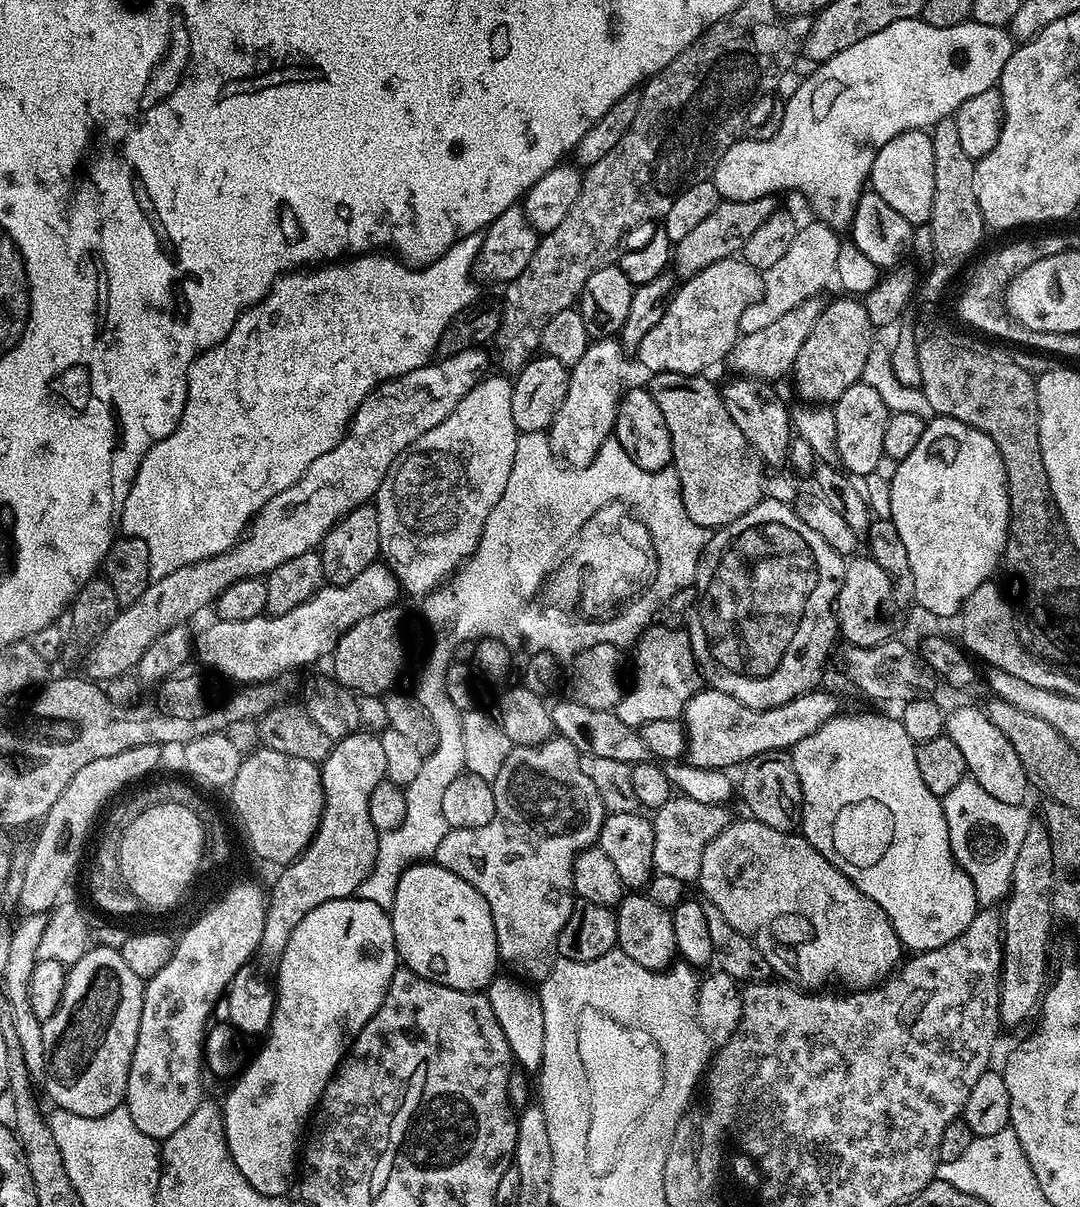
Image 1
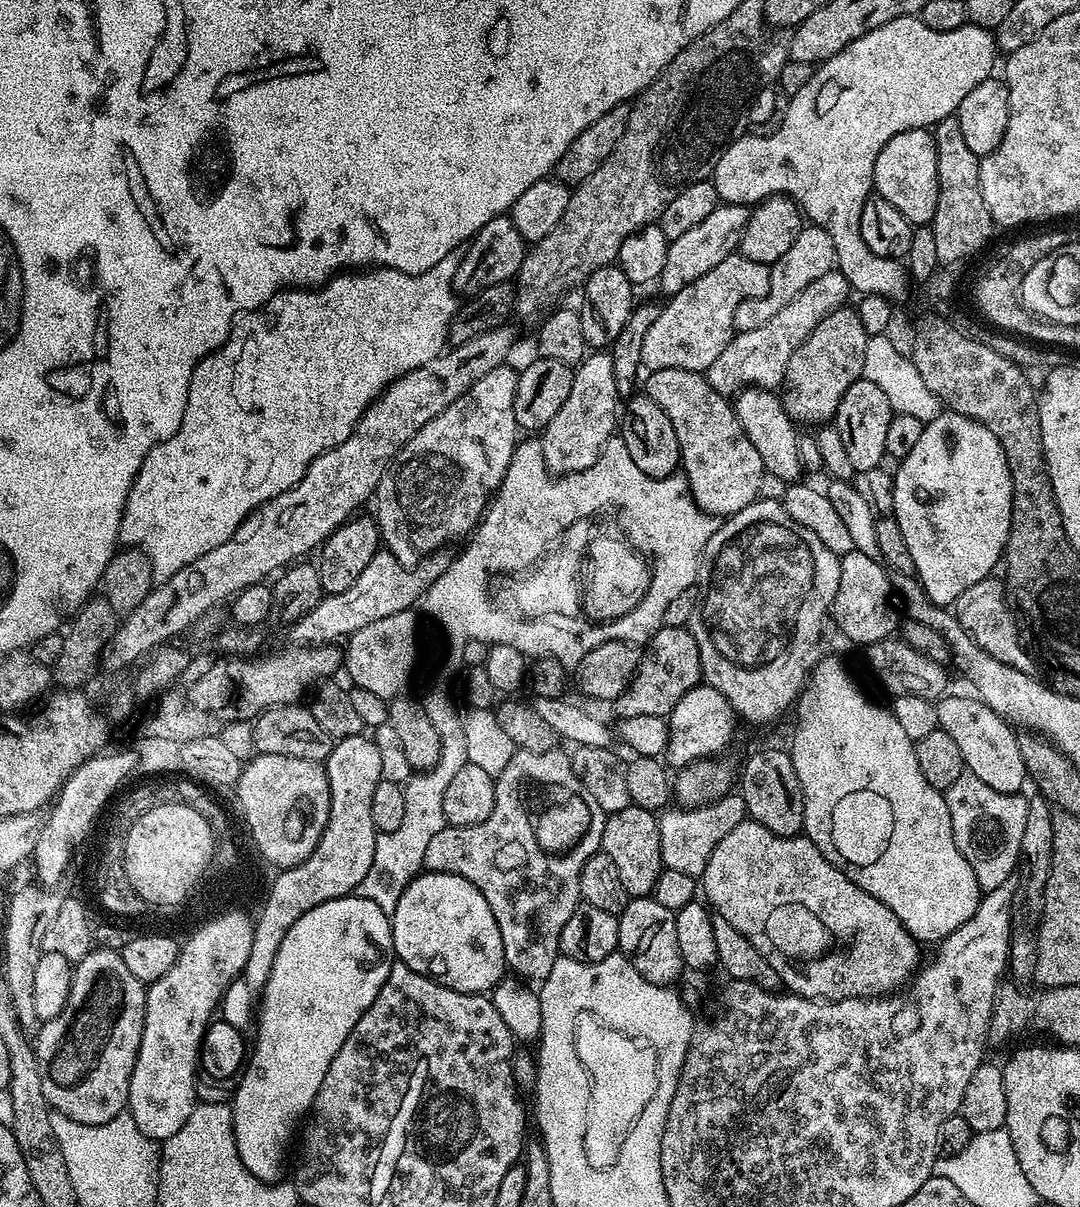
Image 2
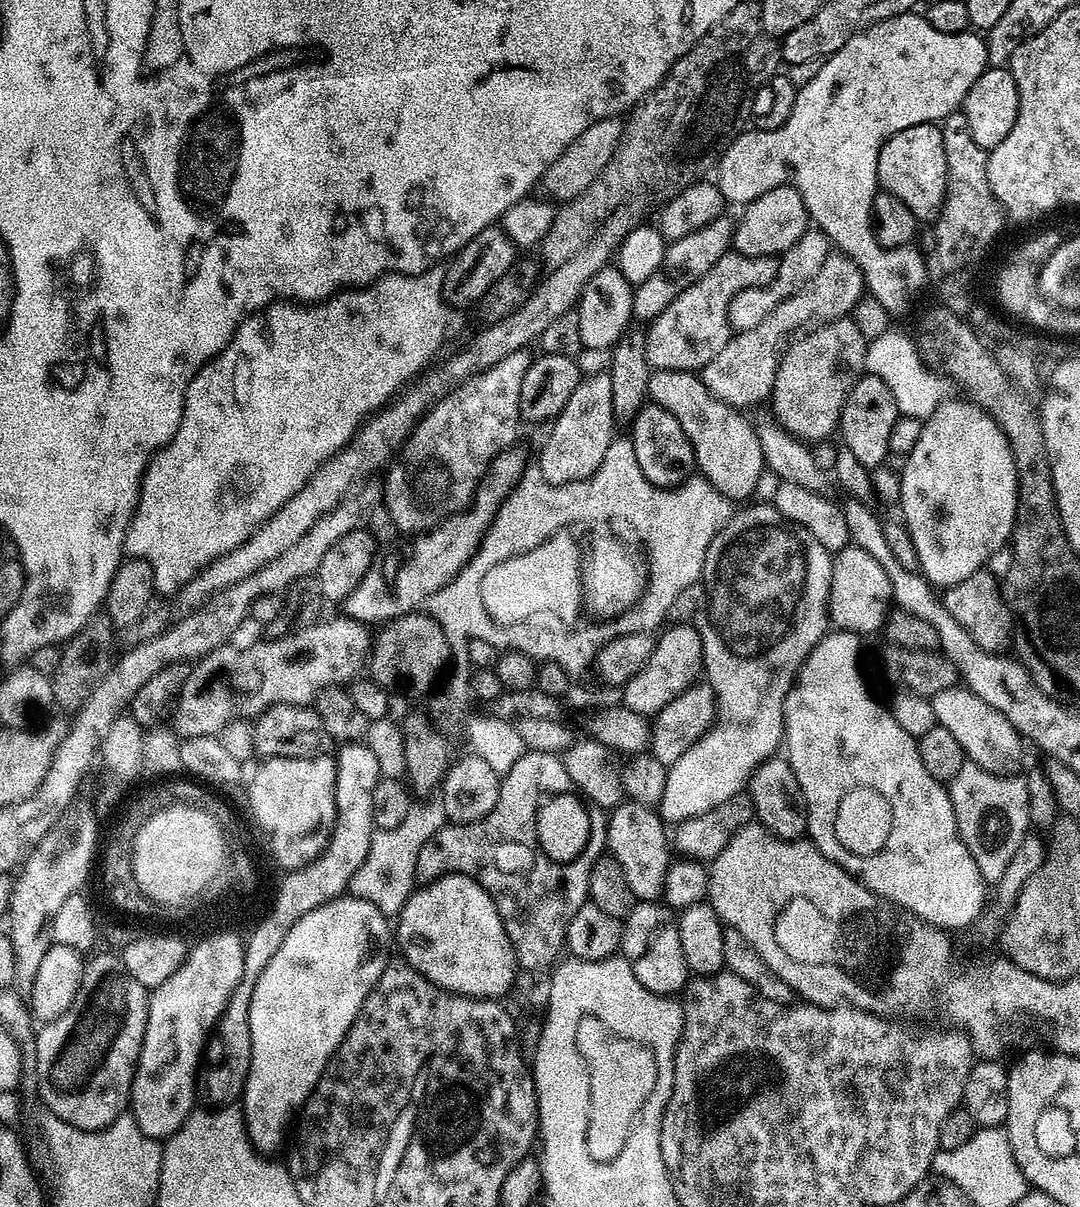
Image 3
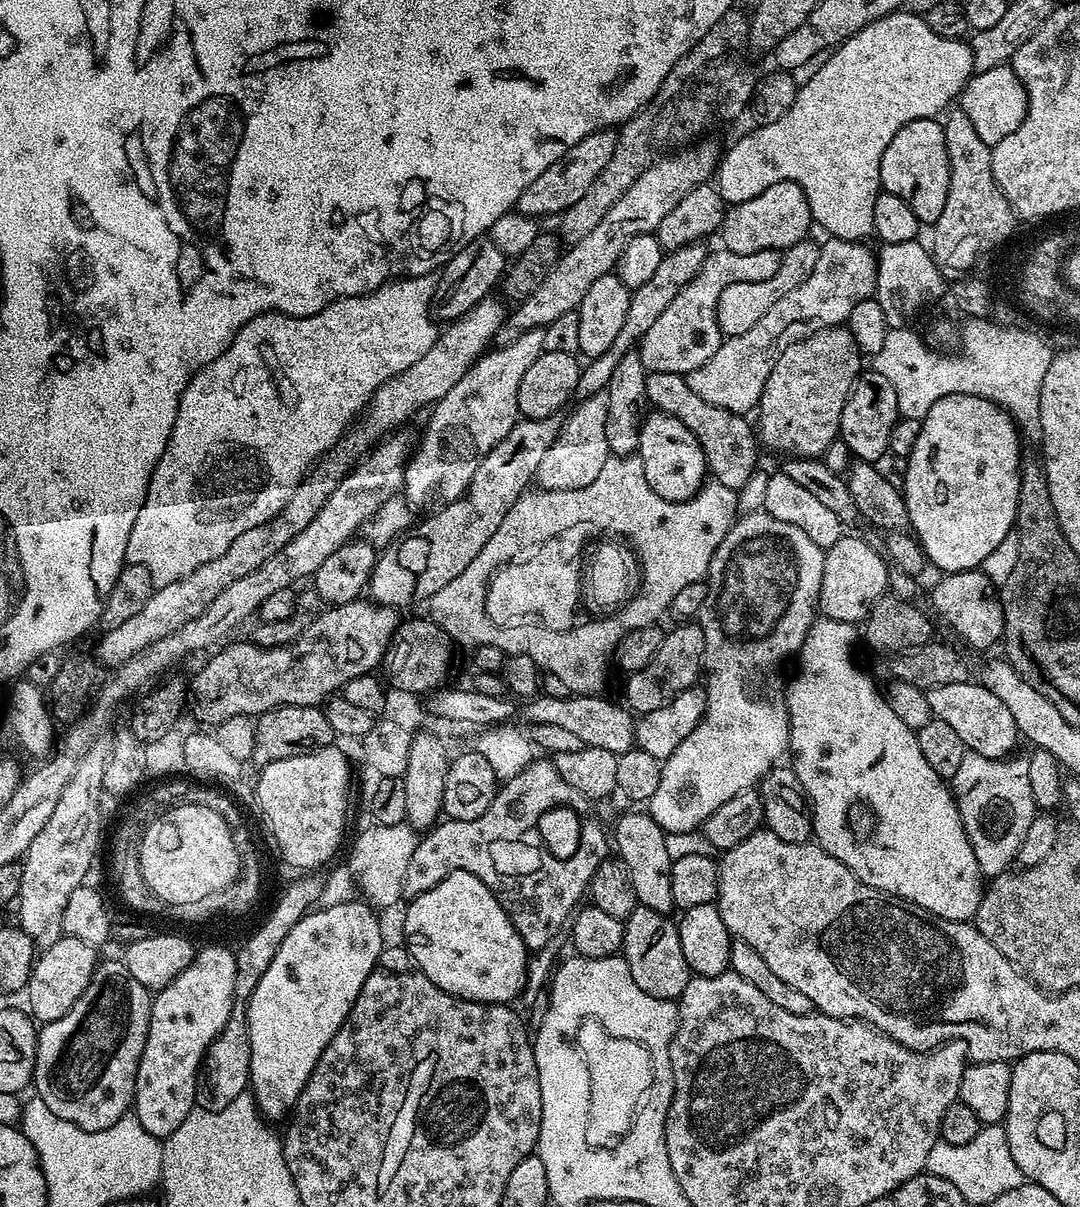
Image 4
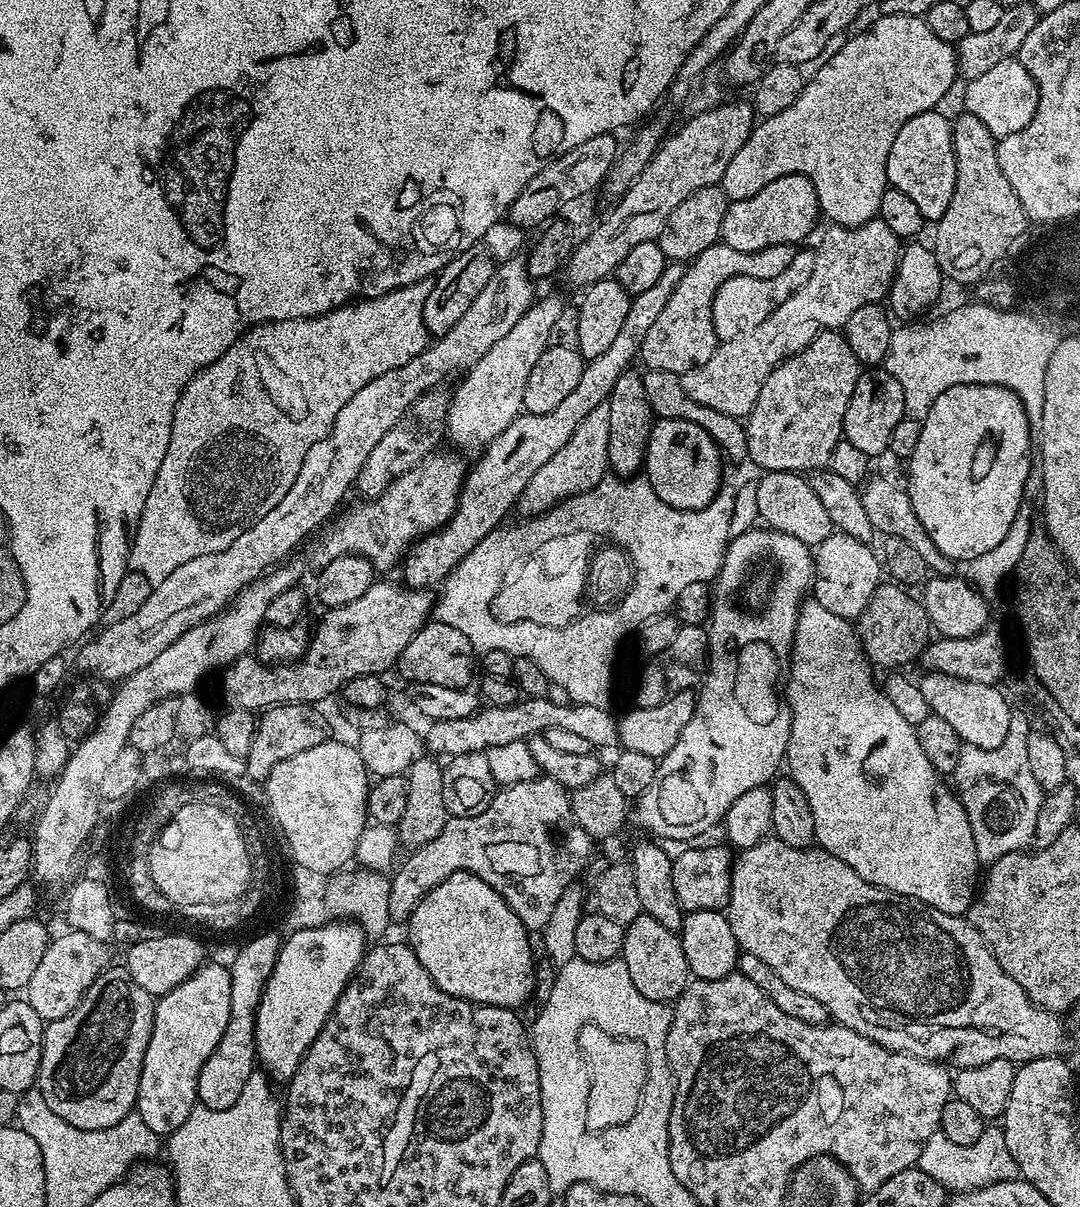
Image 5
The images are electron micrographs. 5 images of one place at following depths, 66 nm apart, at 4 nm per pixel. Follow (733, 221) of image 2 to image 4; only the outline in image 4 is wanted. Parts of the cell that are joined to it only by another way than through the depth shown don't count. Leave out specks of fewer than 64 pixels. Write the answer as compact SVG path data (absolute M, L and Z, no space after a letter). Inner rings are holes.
M703 243L687 244L681 248L665 251L662 263L658 265L656 273L642 286L631 289L632 297L630 298L630 307L626 310L626 322L622 322L622 330L618 330L618 335L615 336L610 350L606 350L606 354L601 356L591 357L581 367L576 387L577 397L593 396L607 389L610 377L614 375L614 369L618 366L618 362L622 362L624 355L639 345L646 330L650 330L650 326L654 326L655 320L664 313L666 306L670 306L670 302L674 302L678 290L682 290L682 286L691 282L694 274L698 274L698 270L702 270L702 262L709 254L709 249L704 247Z

